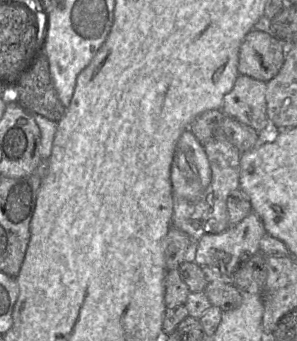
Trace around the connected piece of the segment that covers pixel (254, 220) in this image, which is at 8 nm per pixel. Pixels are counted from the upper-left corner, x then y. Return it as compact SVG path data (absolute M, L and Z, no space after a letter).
M253 211L234 226L220 233L207 233L198 240L198 249L193 262L203 270L208 282L219 281L233 284L233 275L240 262L247 256L260 252L260 241L265 236L265 227L259 216Z

